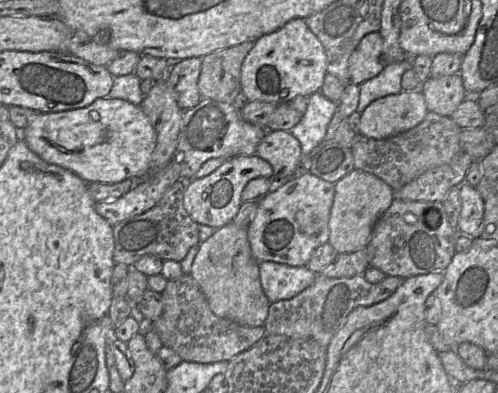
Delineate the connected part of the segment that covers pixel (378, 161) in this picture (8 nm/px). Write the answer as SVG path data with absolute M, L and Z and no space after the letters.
M427 112L425 118L412 129L395 136L375 139L358 134L351 147L354 166L385 181L393 190L398 190L429 169L448 163L461 152L460 128L448 116Z

